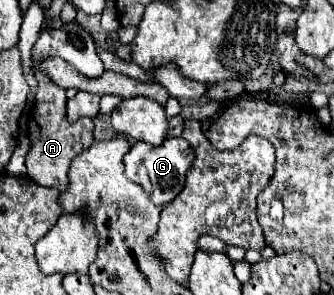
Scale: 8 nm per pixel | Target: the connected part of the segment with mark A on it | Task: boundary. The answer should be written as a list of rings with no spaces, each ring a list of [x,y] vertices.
[[[42,72],[37,73],[38,93],[36,95],[36,104],[34,110],[30,114],[28,120],[28,136],[30,136],[30,152],[26,156],[26,168],[28,168],[28,176],[46,188],[58,188],[64,190],[64,186],[68,186],[68,168],[72,164],[72,160],[88,150],[92,146],[92,130],[94,130],[94,122],[92,118],[80,118],[76,124],[68,124],[64,120],[64,112],[66,112],[66,92],[59,86],[56,86]]]

